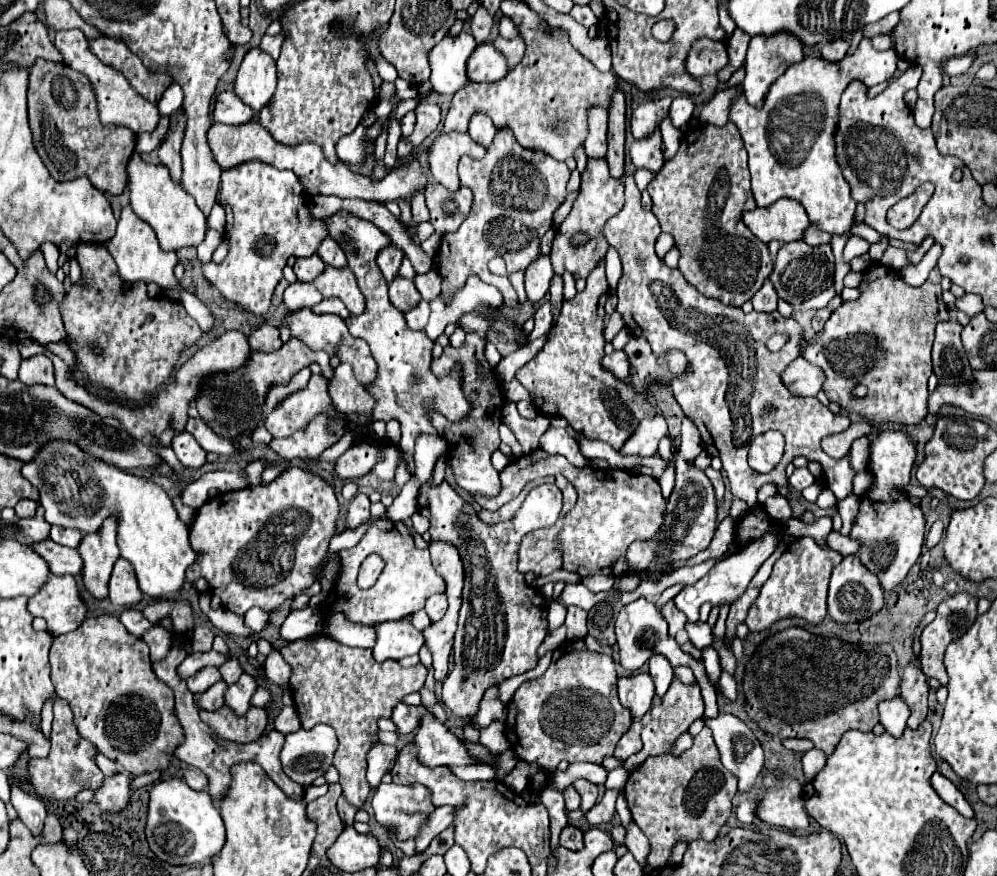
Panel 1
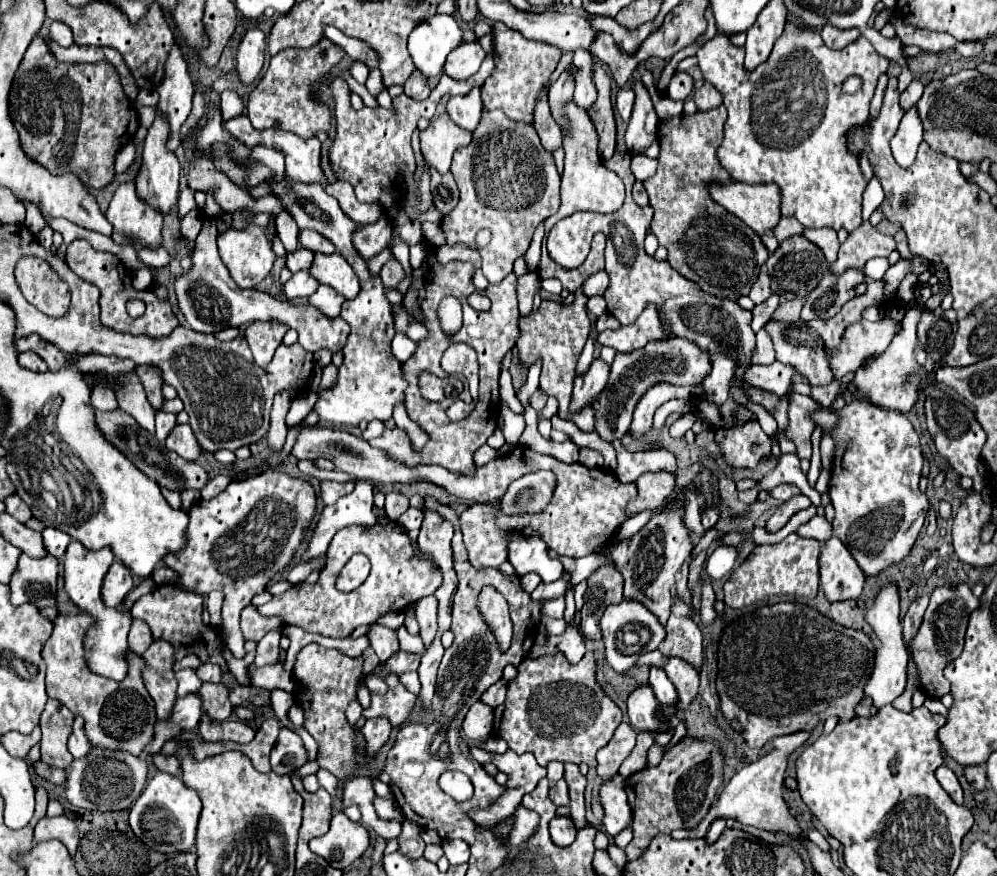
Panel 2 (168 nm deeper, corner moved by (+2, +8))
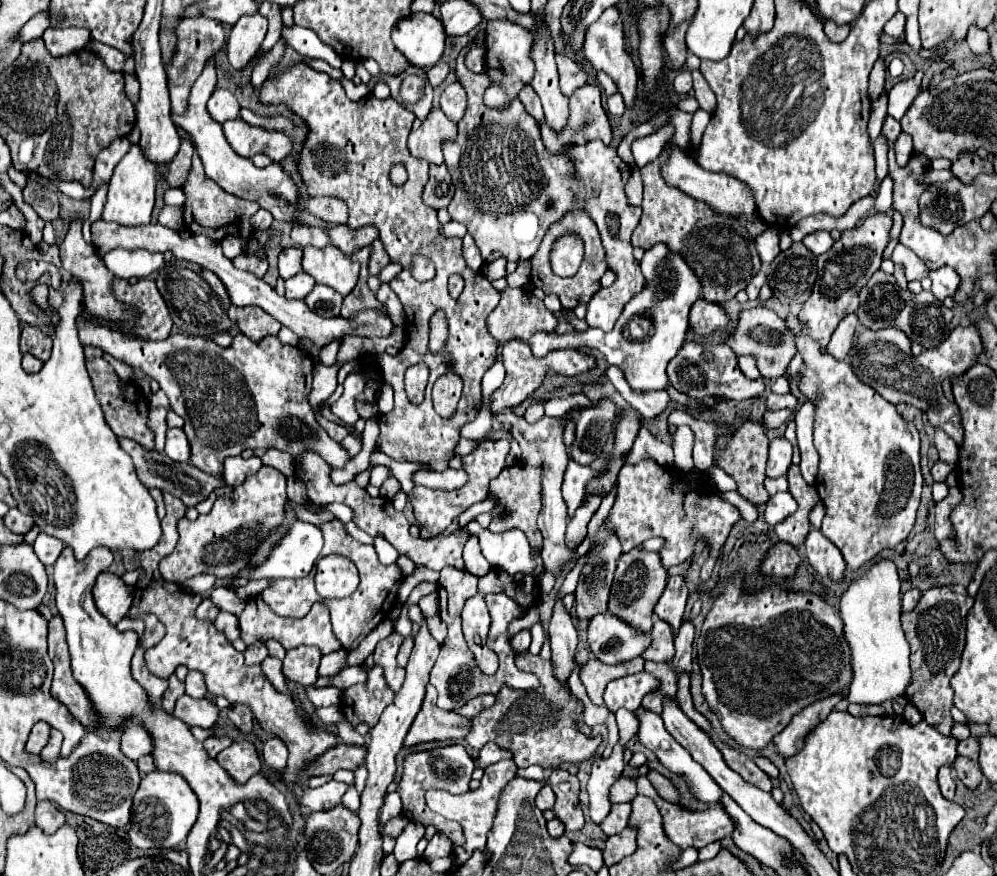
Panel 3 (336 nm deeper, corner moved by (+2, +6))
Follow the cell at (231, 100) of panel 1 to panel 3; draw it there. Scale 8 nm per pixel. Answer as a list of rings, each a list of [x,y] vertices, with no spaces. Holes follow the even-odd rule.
[[[215,89],[211,99],[207,101],[207,111],[217,123],[225,123],[239,117],[239,101],[231,91]]]

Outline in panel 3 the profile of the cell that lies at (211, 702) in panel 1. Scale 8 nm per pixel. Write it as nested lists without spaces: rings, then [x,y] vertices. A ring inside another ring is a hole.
[[[131,725],[121,731],[121,751],[127,759],[137,759],[141,755],[149,753],[149,737],[145,737],[143,729],[137,729],[137,725]]]

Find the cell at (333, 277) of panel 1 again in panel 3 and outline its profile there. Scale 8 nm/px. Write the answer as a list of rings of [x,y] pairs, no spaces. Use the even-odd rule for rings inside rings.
[[[327,245],[323,249],[317,247],[303,247],[303,271],[315,277],[317,283],[327,285],[341,293],[343,297],[351,293],[357,285],[359,265],[343,255],[337,247]]]

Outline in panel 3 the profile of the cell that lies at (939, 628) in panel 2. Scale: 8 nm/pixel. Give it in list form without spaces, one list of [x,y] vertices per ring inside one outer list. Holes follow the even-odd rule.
[[[963,585],[931,587],[921,593],[921,599],[913,611],[901,613],[903,633],[911,645],[911,683],[905,691],[905,699],[915,705],[923,719],[941,735],[951,735],[955,723],[951,717],[953,689],[949,681],[959,669],[965,647],[965,617],[971,605],[973,597],[967,595]]]

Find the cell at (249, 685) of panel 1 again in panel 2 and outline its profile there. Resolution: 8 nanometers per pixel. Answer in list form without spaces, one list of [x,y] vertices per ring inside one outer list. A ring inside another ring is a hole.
[[[203,683],[201,685],[201,699],[205,701],[203,711],[209,713],[211,719],[225,721],[233,713],[233,703],[229,701],[229,687],[223,683]]]

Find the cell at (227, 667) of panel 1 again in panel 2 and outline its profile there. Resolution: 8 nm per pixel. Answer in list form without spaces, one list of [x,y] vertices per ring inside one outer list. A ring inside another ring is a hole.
[[[203,663],[203,665],[197,669],[197,673],[199,673],[199,677],[201,677],[203,681],[213,681],[213,683],[221,681],[221,677],[223,677],[221,667],[215,665],[215,663]]]

